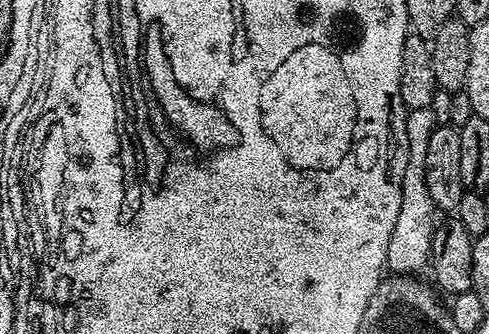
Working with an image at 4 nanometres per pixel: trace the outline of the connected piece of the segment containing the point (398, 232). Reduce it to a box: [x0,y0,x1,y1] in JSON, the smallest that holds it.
[387,108,437,275]

